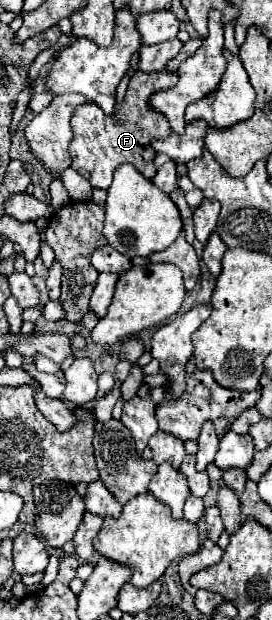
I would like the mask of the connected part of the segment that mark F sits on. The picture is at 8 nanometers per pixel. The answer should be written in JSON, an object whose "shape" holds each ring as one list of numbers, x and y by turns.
{"shape":[[169,70,145,74,135,72,131,76,131,82,127,86,127,94,123,98,123,104,117,108,113,116,105,116,95,104,81,104,75,108,71,116,71,128,73,128,73,140,69,144,71,154,71,168,79,174,85,174,91,186,107,190,113,180,113,172,119,164,131,162,145,178,155,176,155,150,151,142,161,136,169,136,171,126,169,120,163,118,161,112,153,110,149,106,149,98,153,92,163,88,173,88,177,84,177,76]]}

